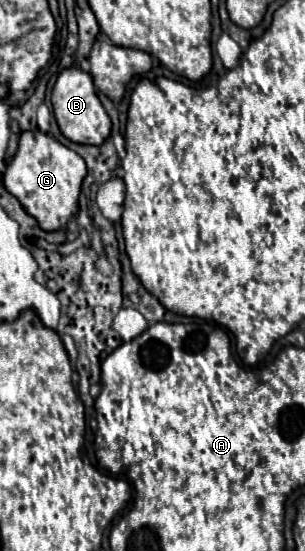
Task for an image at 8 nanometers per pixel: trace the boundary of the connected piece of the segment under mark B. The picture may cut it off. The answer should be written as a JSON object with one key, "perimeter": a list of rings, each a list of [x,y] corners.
{"perimeter":[[[67,68],[59,74],[53,86],[51,104],[53,104],[53,114],[59,124],[59,130],[67,140],[77,144],[93,144],[93,146],[101,146],[107,140],[111,132],[111,120],[95,94],[93,78],[81,68]]]}

